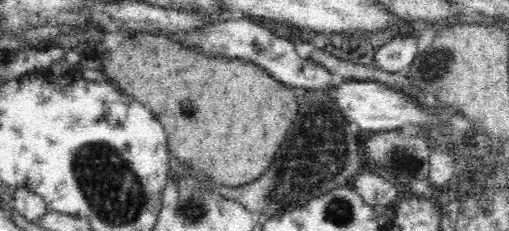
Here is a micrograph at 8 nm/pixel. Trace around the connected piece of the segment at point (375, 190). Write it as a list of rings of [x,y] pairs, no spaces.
[[[358,173],[352,179],[351,186],[368,205],[376,210],[384,209],[386,206],[394,207],[400,199],[400,189],[378,173]]]

